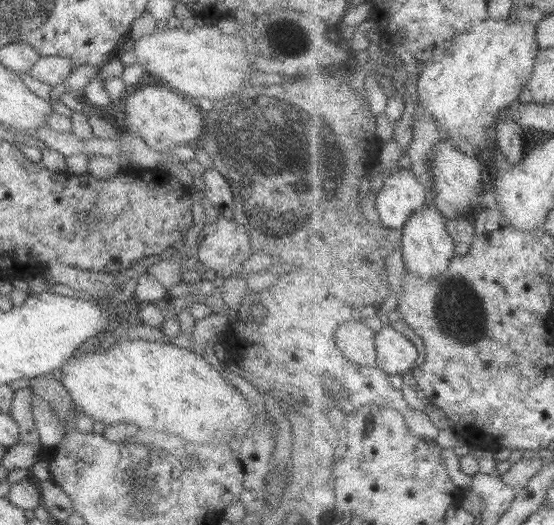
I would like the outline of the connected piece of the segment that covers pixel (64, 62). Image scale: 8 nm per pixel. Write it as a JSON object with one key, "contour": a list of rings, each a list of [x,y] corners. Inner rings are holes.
{"contour":[[[38,57],[38,61],[28,69],[28,76],[51,87],[62,85],[62,82],[76,67],[66,57]]]}

